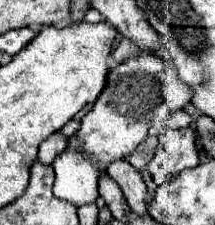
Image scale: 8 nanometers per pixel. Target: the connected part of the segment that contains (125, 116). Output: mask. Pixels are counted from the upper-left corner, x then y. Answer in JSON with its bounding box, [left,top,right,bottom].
[53,51,191,205]

